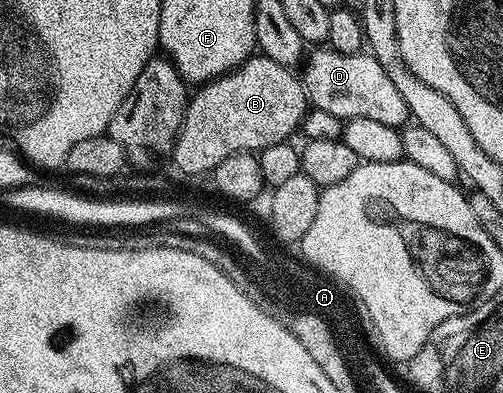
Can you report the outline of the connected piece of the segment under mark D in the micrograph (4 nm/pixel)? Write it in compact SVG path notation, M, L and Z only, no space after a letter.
M330 45L320 46L312 51L315 52L306 56L301 67L303 88L307 90L311 107L325 109L325 113L333 113L333 117L344 121L369 117L369 121L377 121L396 129L402 128L408 122L407 106L401 93L393 89L389 73L381 69L374 55L363 51L341 53L334 51Z

